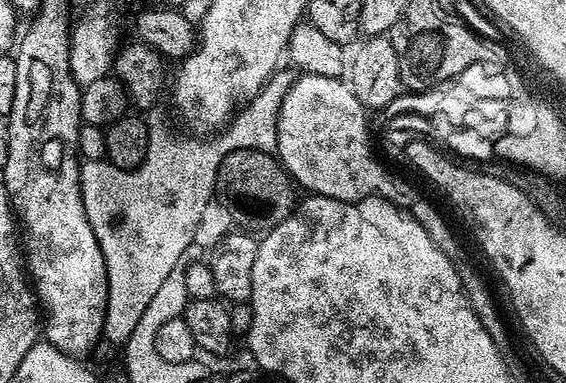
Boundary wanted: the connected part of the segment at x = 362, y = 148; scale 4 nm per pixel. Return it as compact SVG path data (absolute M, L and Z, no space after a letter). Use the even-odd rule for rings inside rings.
M306 72L299 77L290 88L284 90L277 118L276 154L293 181L312 194L348 203L378 196L408 211L423 225L439 252L456 266L461 288L476 317L482 322L483 329L487 330L498 348L506 350L509 343L507 329L499 317L486 281L479 277L473 266L465 262L467 253L440 211L419 190L393 177L377 161L369 139L367 109L352 86L342 78L323 77L321 74Z

